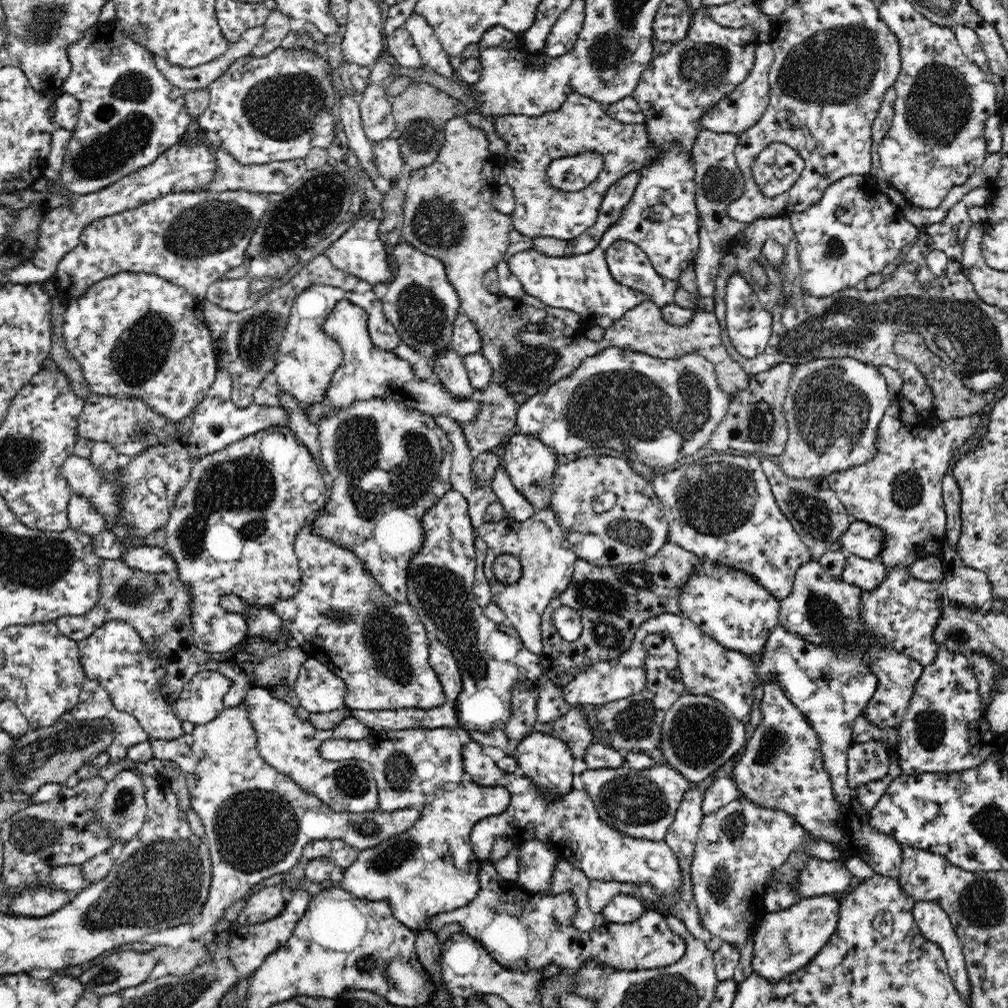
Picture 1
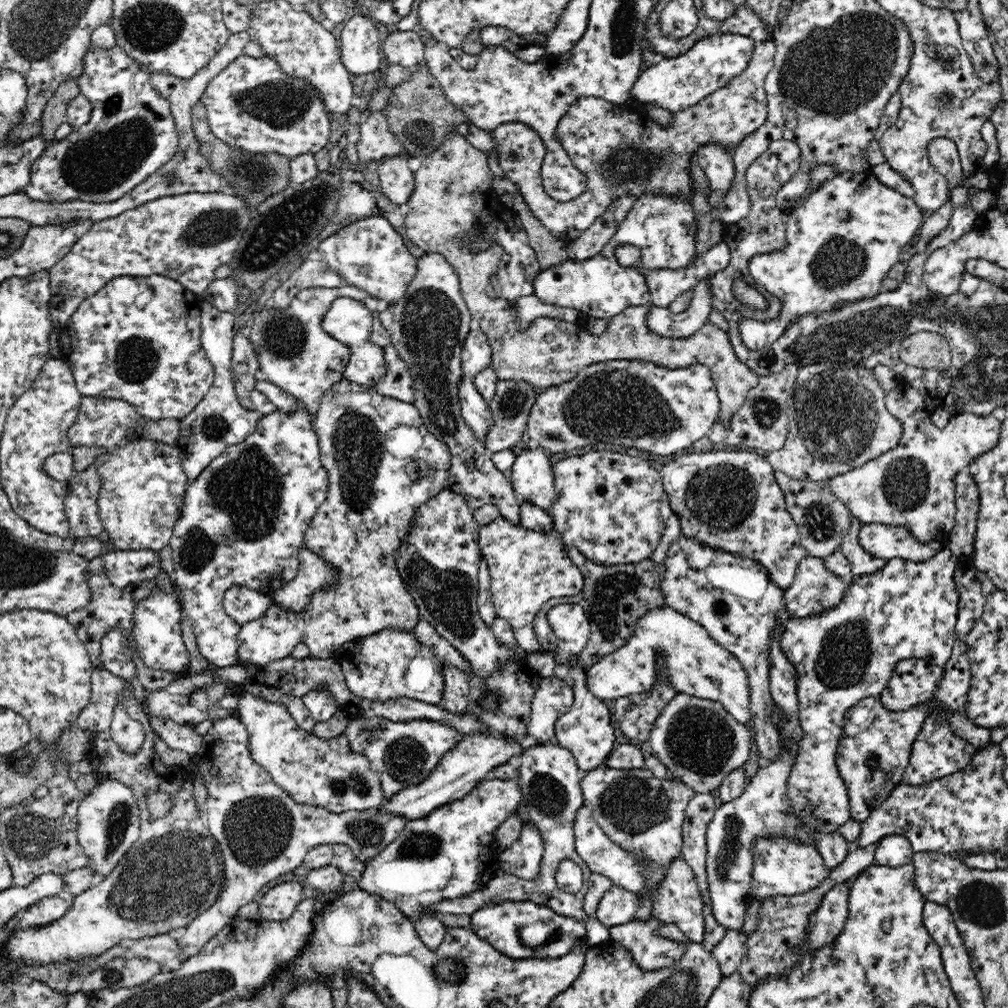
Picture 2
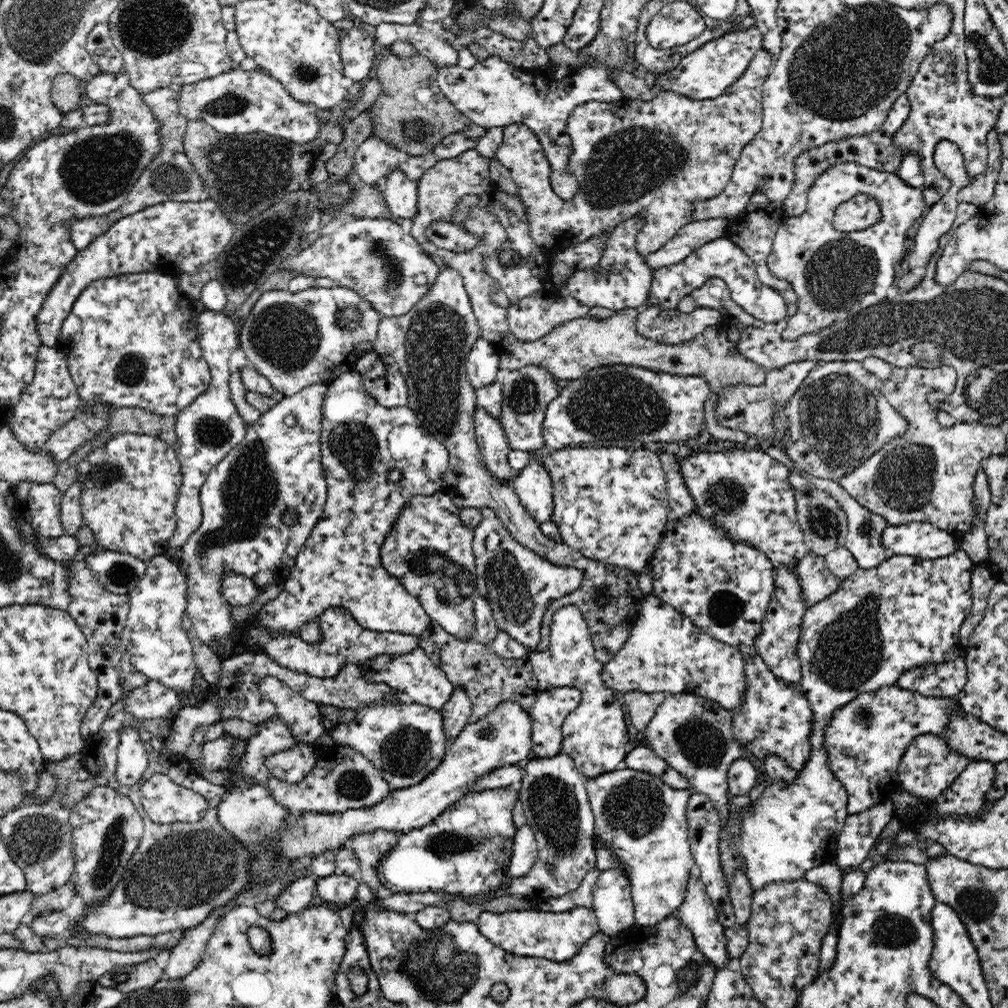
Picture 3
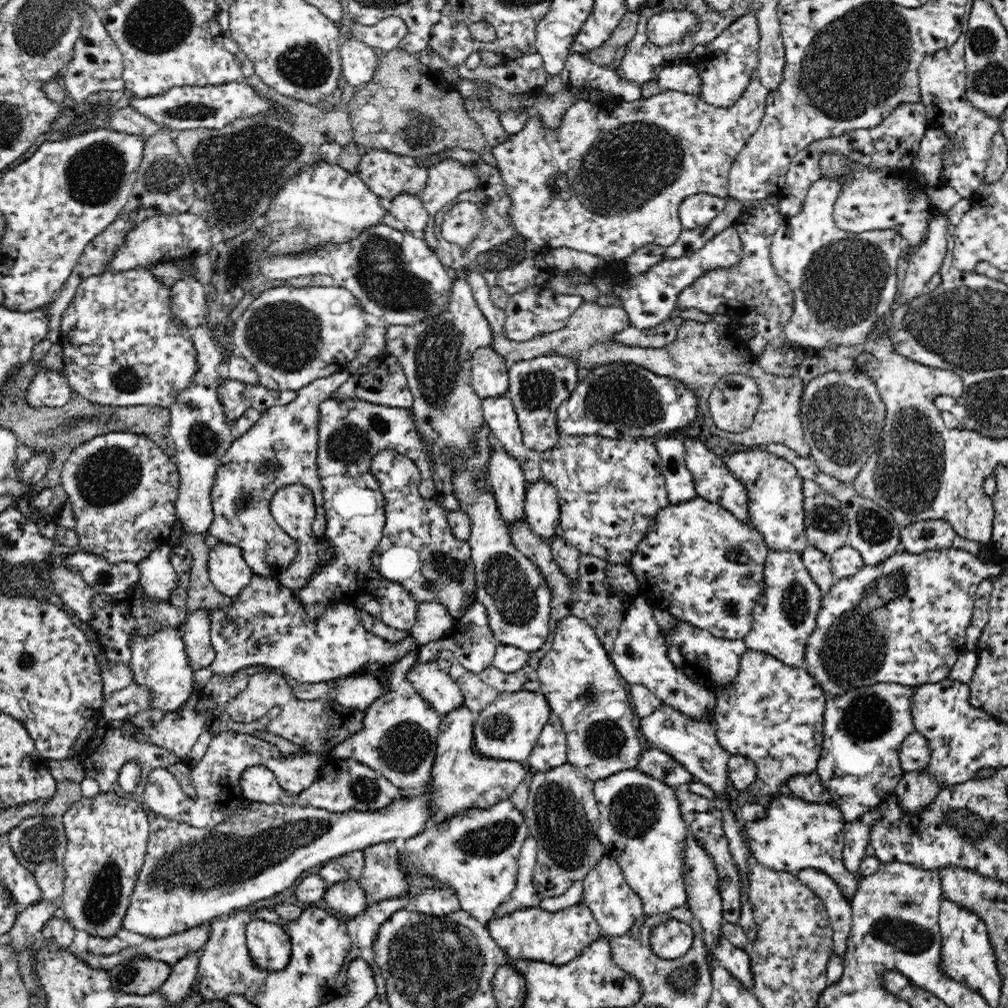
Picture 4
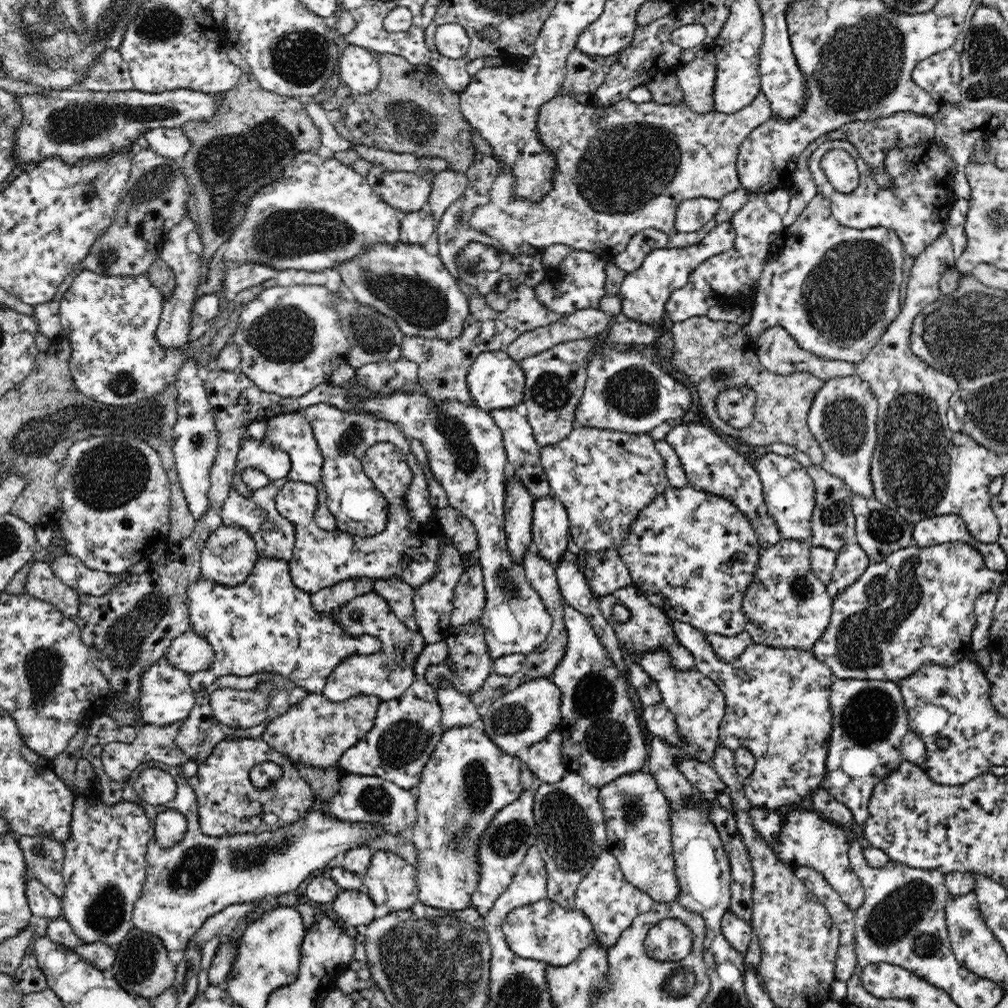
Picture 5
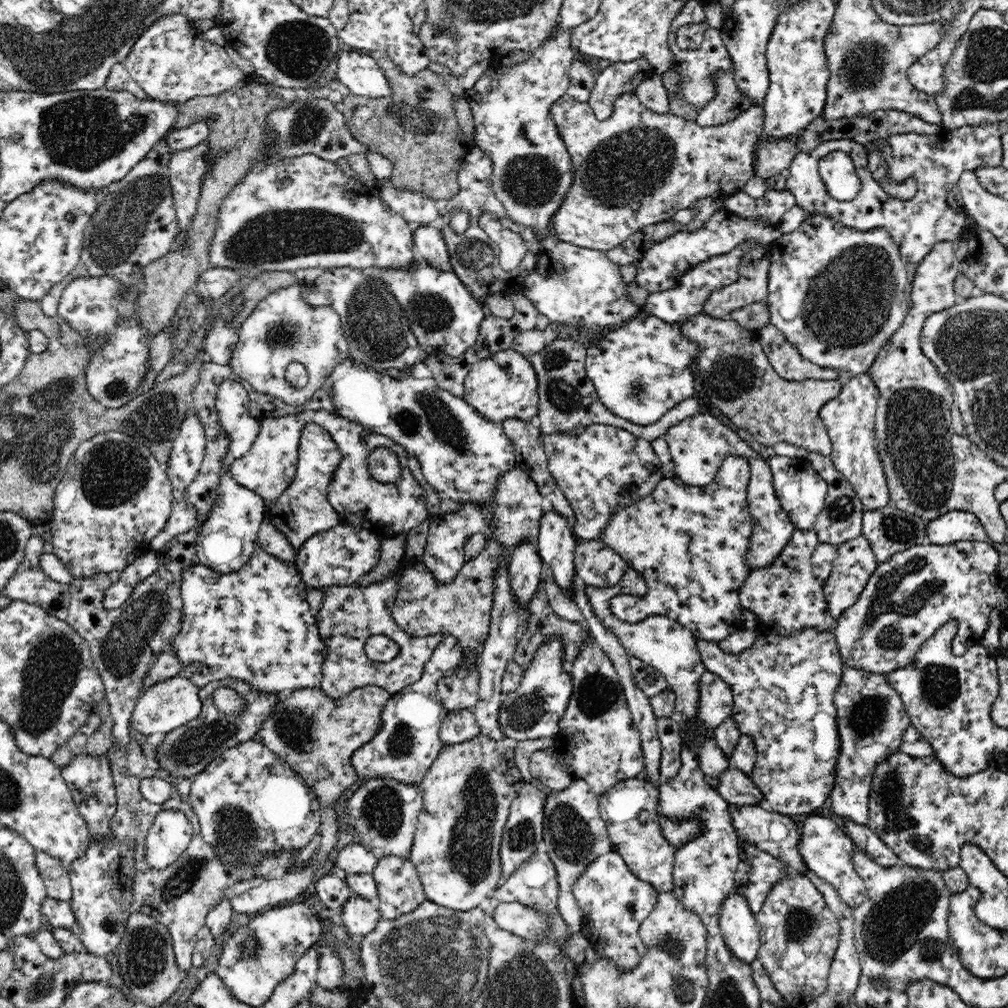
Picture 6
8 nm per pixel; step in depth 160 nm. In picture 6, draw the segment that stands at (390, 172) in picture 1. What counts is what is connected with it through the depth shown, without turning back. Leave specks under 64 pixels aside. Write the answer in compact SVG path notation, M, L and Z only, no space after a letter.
M439 224L413 229L412 254L418 263L428 263L442 271L452 271L451 257Z

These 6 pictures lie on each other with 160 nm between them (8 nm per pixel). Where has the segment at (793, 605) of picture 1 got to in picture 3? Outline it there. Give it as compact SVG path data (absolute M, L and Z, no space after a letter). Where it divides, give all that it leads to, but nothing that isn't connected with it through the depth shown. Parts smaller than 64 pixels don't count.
M811 551L798 562L794 569L800 579L802 596L805 598L808 609L834 594L842 582L825 565L824 557Z

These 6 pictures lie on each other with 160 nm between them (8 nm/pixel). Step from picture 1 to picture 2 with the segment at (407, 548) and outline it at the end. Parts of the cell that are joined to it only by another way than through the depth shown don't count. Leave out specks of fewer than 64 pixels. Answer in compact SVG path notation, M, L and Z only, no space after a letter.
M343 379L324 392L314 414L313 429L318 435L321 463L327 470L329 486L325 502L318 507L306 529L303 546L318 553L328 561L330 567L336 569L339 575L335 579L337 584L312 594L310 602L300 610L300 614L280 608L279 604L273 602L262 618L242 624L238 635L239 662L264 665L290 657L298 642L309 646L313 658L328 659L345 642L370 636L383 628L413 632L420 620L419 610L400 577L394 552L412 532L414 517L419 514L420 507L448 486L451 462L418 462L414 468L412 462L398 466L391 459L384 442L387 431L392 428L420 428L422 423L422 417L413 402L402 402L381 395L375 389L364 388L356 382Z

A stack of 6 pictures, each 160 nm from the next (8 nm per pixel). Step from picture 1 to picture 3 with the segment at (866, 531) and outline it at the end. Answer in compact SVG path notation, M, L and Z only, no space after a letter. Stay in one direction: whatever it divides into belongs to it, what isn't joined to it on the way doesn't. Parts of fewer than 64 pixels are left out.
M928 522L888 525L881 532L881 541L894 555L917 556L924 560L948 556L959 548L958 535Z

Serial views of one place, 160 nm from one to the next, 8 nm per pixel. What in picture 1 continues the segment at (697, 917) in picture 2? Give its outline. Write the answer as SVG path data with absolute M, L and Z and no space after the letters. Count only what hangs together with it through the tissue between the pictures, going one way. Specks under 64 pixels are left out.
M474 739L462 747L463 769L470 774L475 784L482 786L504 786L511 794L510 806L498 816L490 816L474 824L470 833L472 849L478 859L490 860L490 852L497 838L509 838L516 846L530 840L538 840L562 854L566 861L578 867L590 880L618 883L638 883L654 887L662 896L679 893L682 873L678 857L660 840L643 840L620 833L602 821L595 804L586 790L576 790L551 798L545 796L528 777L515 776L500 770L494 760L484 753L482 745Z

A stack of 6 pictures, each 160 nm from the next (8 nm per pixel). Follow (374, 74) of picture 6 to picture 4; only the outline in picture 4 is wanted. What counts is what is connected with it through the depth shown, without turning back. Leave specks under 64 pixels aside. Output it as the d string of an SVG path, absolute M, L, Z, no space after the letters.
M354 37L335 47L341 57L341 76L348 84L361 88L372 80L379 65L380 53L377 50Z

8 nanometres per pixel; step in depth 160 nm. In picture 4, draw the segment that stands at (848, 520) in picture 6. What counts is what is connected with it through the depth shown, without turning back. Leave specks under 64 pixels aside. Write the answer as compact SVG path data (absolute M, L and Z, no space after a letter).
M803 479L803 495L809 544L828 555L849 544L849 523L839 500L810 479Z

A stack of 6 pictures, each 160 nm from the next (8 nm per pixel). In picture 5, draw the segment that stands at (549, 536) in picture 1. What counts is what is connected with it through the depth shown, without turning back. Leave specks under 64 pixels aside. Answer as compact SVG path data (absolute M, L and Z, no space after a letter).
M419 386L414 392L394 392L386 396L369 396L361 394L355 388L350 388L352 399L358 403L355 411L360 413L374 413L386 421L390 421L400 429L406 439L418 440L426 450L430 463L430 473L440 482L446 491L449 506L457 508L468 520L472 521L476 529L478 550L476 559L481 566L486 595L485 607L480 616L484 627L484 638L488 653L492 660L509 654L520 653L526 655L534 652L548 636L551 630L552 617L542 602L542 597L534 591L526 577L523 565L518 564L510 555L505 533L505 480L510 471L504 438L500 427L494 422L492 415L476 404L460 404L457 400L446 400L436 404Z

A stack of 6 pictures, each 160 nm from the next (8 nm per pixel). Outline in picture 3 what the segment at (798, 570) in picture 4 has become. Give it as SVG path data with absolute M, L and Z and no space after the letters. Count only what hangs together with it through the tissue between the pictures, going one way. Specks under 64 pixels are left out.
M776 568L774 574L774 595L762 620L762 630L756 638L756 650L774 676L799 686L801 682L801 664L797 655L801 622L806 608L802 596L800 579L794 568Z

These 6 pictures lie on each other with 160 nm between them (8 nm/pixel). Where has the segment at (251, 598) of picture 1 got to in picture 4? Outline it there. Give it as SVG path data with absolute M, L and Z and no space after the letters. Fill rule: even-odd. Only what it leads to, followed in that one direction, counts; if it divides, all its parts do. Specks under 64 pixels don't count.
M345 371L314 380L297 390L298 395L288 404L267 408L256 424L242 437L235 439L221 456L211 490L214 518L202 535L210 547L225 542L239 548L253 575L279 578L298 552L296 541L280 530L270 510L272 497L278 488L288 484L301 484L309 488L316 507L313 535L322 538L325 534L324 490L317 465L318 420L322 407L330 404L330 394L350 376ZM196 609L180 627L188 663L195 671L213 663L215 650L211 643L210 615L207 609Z

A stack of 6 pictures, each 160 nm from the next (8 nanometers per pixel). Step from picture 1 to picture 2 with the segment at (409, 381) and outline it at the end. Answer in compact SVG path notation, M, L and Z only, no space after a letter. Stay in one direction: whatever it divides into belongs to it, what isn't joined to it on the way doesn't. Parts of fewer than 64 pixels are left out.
M340 297L334 300L323 318L323 330L330 337L350 347L350 362L346 364L344 379L356 382L364 388L376 389L376 382L386 375L387 367L384 360L384 349L371 342L373 315L366 304L348 297Z

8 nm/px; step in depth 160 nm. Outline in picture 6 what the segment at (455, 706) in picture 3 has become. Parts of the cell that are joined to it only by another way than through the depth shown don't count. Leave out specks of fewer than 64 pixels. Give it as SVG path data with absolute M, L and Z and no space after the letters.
M480 734L466 742L443 745L418 784L423 810L409 860L419 872L428 900L467 912L478 907L502 883L502 833L511 804L523 785L515 761L517 744L506 737L494 742Z

